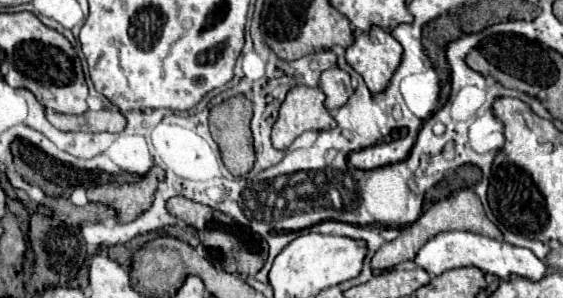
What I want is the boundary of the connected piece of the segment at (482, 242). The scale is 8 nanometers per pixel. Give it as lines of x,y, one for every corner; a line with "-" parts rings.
444,231
438,233
436,237
432,237
426,245
420,247
420,251
414,257
414,263
420,265
424,271
428,271
430,277
434,275
442,275
448,269
456,269
456,267
478,267
482,271
488,271
500,279
508,279
510,275
520,275
526,279
542,279
546,275
546,263
540,261
536,255
532,255
532,251
524,249
524,247
516,247
510,245
506,241
496,241
492,237
484,237
484,235
476,235
470,231

